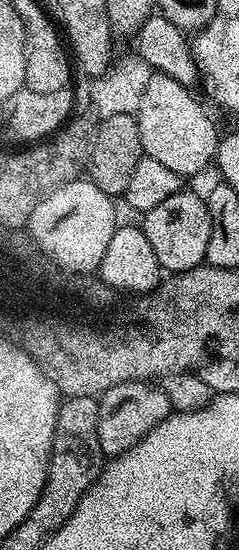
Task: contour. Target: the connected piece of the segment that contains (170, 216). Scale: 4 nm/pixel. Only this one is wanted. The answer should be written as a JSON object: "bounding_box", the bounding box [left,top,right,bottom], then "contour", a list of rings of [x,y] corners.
{"bounding_box":[139,189,211,273],"contour":[[[182,189],[176,191],[167,201],[155,205],[155,209],[144,212],[139,226],[151,241],[155,253],[159,257],[162,268],[166,272],[176,273],[191,270],[205,263],[207,241],[211,241],[211,217],[209,204],[193,191]]]}

